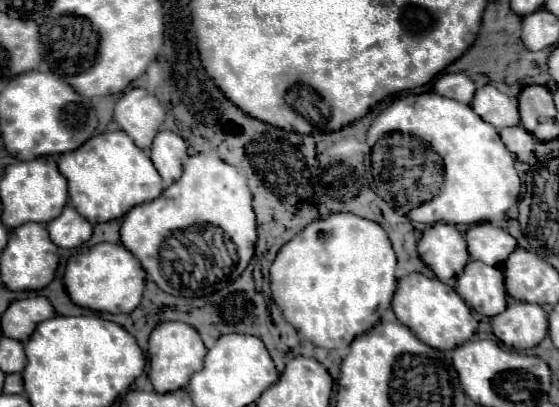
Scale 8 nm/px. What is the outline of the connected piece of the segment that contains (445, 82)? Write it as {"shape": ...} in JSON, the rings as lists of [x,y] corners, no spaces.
{"shape":[[[458,72],[458,74],[442,74],[442,76],[436,80],[434,90],[436,90],[440,96],[458,100],[458,102],[462,102],[462,104],[470,104],[476,86],[474,86],[474,82],[472,82],[464,72]]]}

